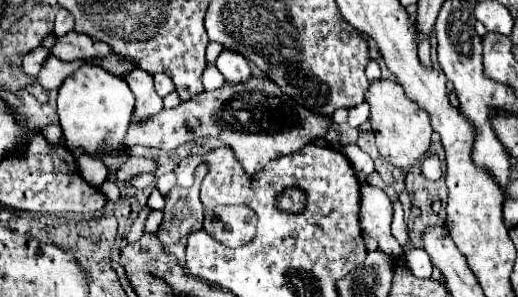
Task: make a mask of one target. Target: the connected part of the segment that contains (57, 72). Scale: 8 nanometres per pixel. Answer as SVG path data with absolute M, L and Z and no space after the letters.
M47 56L49 60L43 62L43 70L37 74L37 82L47 88L47 90L55 90L63 84L63 80L75 72L83 62L61 62L55 56Z

